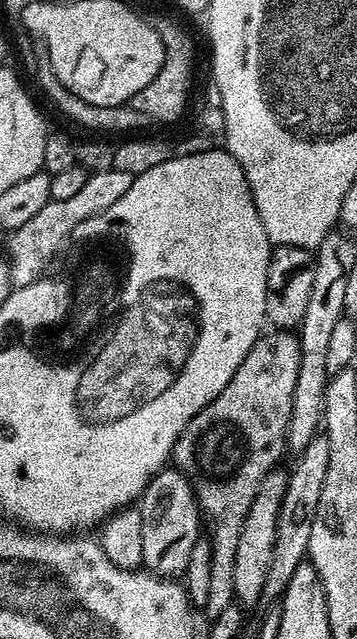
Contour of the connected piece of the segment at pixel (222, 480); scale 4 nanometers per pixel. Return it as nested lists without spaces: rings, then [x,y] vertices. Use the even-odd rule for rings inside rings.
[[[274,329],[272,332],[262,333],[257,343],[243,356],[243,364],[235,368],[235,376],[201,411],[193,417],[183,428],[177,438],[177,443],[171,455],[171,462],[180,470],[197,494],[197,504],[202,515],[213,521],[213,534],[211,541],[211,584],[207,604],[203,607],[204,613],[214,619],[223,608],[234,605],[235,599],[235,548],[239,545],[239,532],[243,532],[243,520],[251,508],[251,500],[255,500],[255,492],[259,492],[259,484],[263,484],[263,476],[273,470],[281,458],[281,453],[286,453],[287,443],[285,433],[287,424],[291,420],[291,404],[295,392],[295,380],[299,376],[299,356],[301,355],[301,339],[296,333]]]

